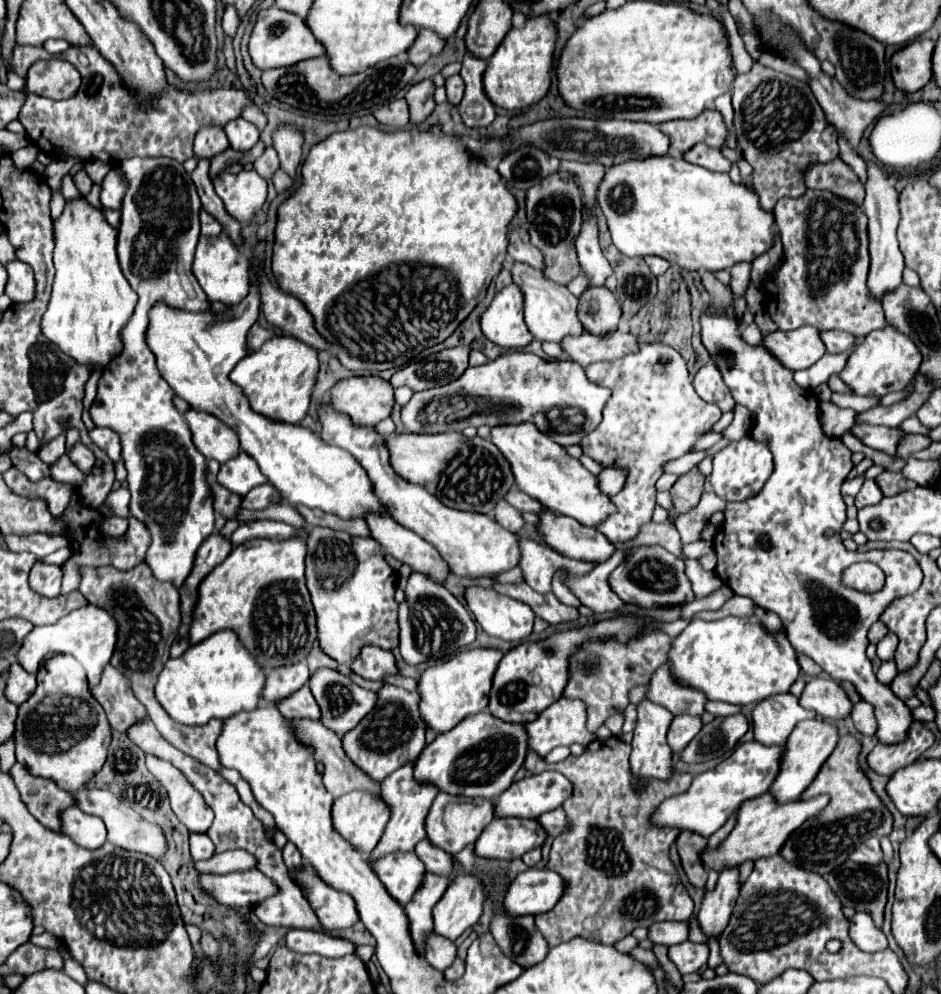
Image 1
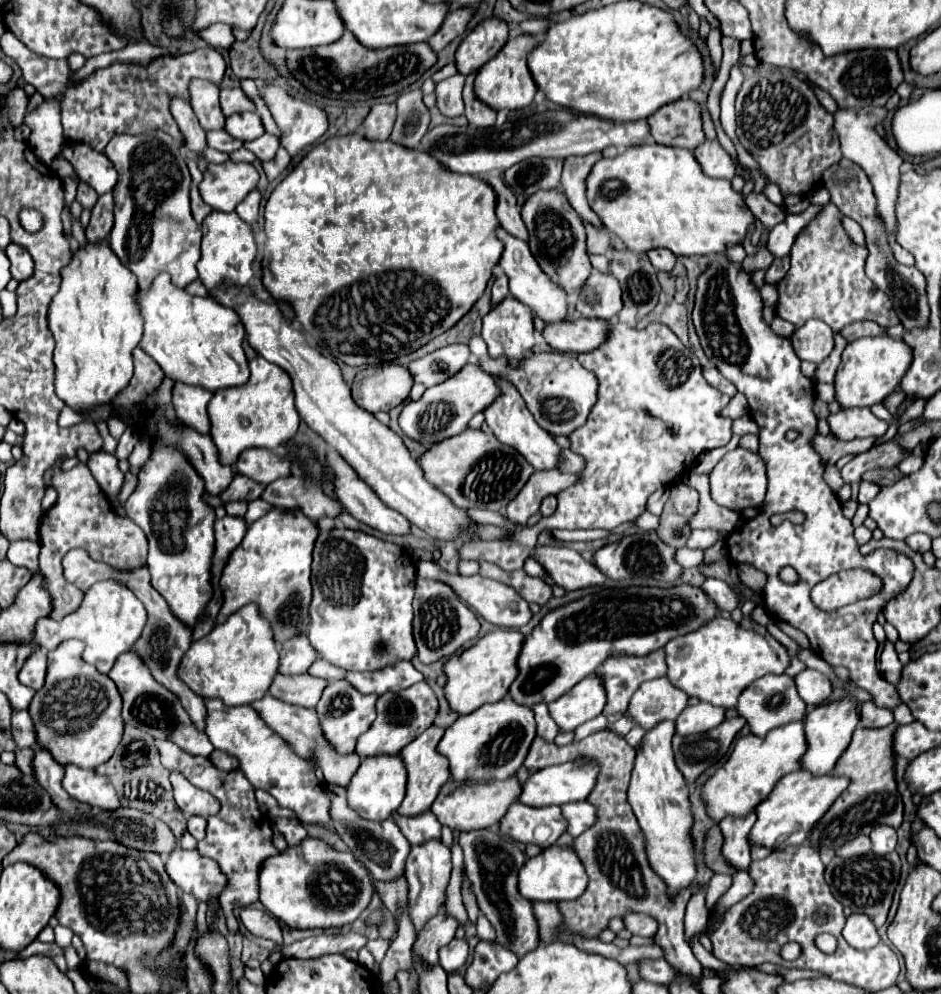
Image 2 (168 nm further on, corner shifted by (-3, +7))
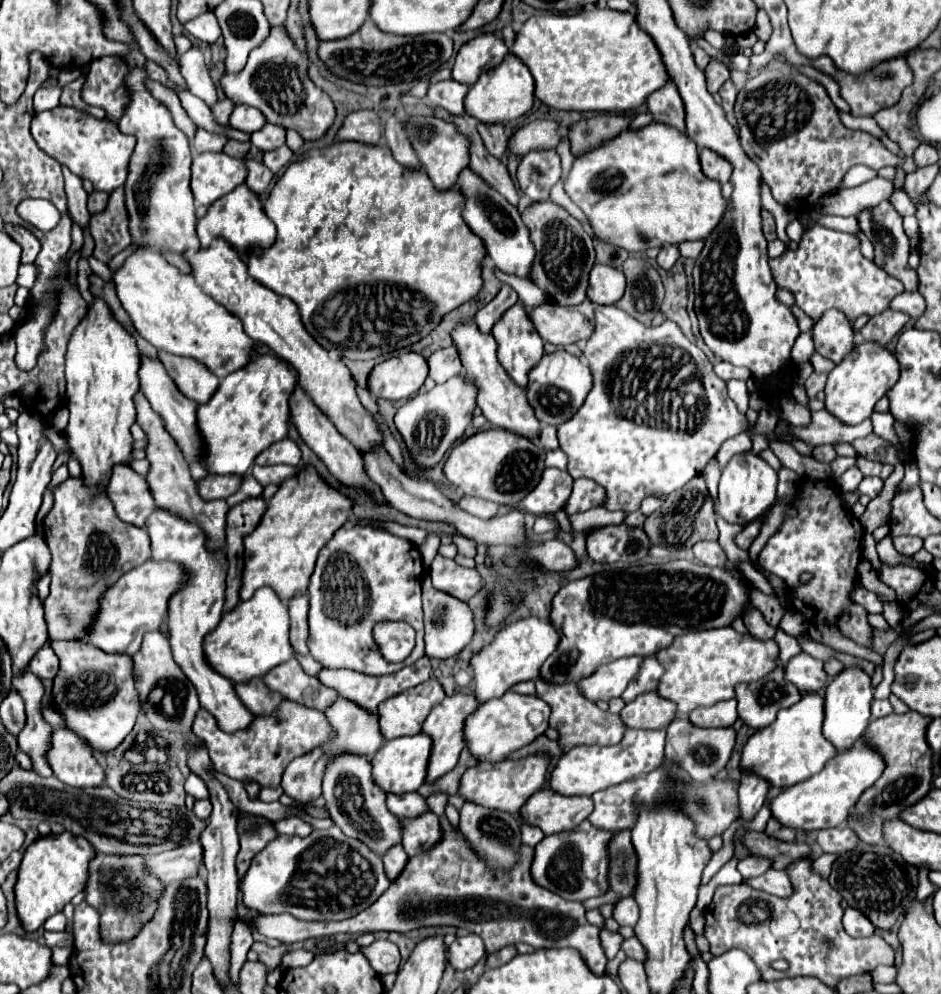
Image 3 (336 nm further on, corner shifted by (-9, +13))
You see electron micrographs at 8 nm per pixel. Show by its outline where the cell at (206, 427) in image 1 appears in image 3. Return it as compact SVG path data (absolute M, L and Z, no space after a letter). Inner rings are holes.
M159 350L159 360L167 368L169 376L175 380L177 388L197 404L205 404L217 390L219 378L213 376L203 364L197 364L197 360L189 360L185 356L169 356L169 352Z

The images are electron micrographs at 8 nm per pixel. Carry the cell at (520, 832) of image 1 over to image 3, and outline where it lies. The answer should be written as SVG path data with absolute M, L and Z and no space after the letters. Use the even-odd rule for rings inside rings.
M551 788L535 792L521 808L521 816L539 826L545 834L577 828L593 812L593 800L587 796L561 796Z

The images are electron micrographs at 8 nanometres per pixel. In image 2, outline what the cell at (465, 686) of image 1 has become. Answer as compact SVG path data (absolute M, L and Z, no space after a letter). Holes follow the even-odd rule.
M493 630L479 638L471 648L463 650L459 656L451 656L443 664L443 672L447 676L445 682L445 698L449 708L459 716L477 710L483 704L499 702L505 698L511 682L517 676L517 654L523 644L523 634L519 630Z

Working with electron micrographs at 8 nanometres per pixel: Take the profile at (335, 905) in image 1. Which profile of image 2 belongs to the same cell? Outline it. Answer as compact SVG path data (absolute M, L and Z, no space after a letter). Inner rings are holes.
M307 838L295 848L287 848L277 856L271 856L263 862L259 874L259 902L271 912L277 920L285 922L291 928L341 928L359 918L367 908L373 888L367 876L367 870L359 866L351 852L339 852L319 838Z

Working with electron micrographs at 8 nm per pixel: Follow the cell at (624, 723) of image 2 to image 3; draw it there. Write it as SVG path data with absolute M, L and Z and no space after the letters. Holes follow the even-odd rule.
M629 656L615 660L611 664L603 664L601 668L597 668L597 672L593 672L593 676L581 680L579 688L585 694L585 698L591 702L599 700L607 702L611 698L617 698L625 692L627 684L639 672L641 660L643 656Z

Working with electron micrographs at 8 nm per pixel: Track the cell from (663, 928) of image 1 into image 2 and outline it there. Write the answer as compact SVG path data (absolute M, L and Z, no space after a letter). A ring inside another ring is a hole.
M627 914L623 922L625 922L625 928L635 936L655 936L659 930L659 924L655 922L655 918L647 914Z

